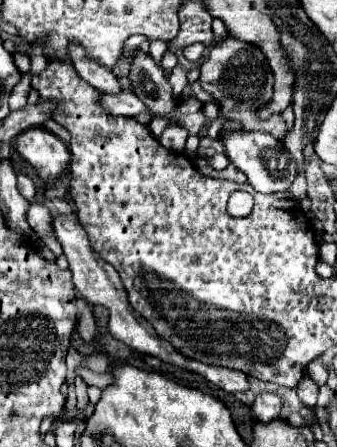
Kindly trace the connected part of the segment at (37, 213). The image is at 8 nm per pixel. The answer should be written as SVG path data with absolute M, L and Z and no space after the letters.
M30 203L26 219L28 219L28 225L32 227L32 231L40 237L40 241L54 255L62 255L62 245L58 243L58 239L54 235L54 229L52 229L52 215L50 215L50 211L42 203Z

